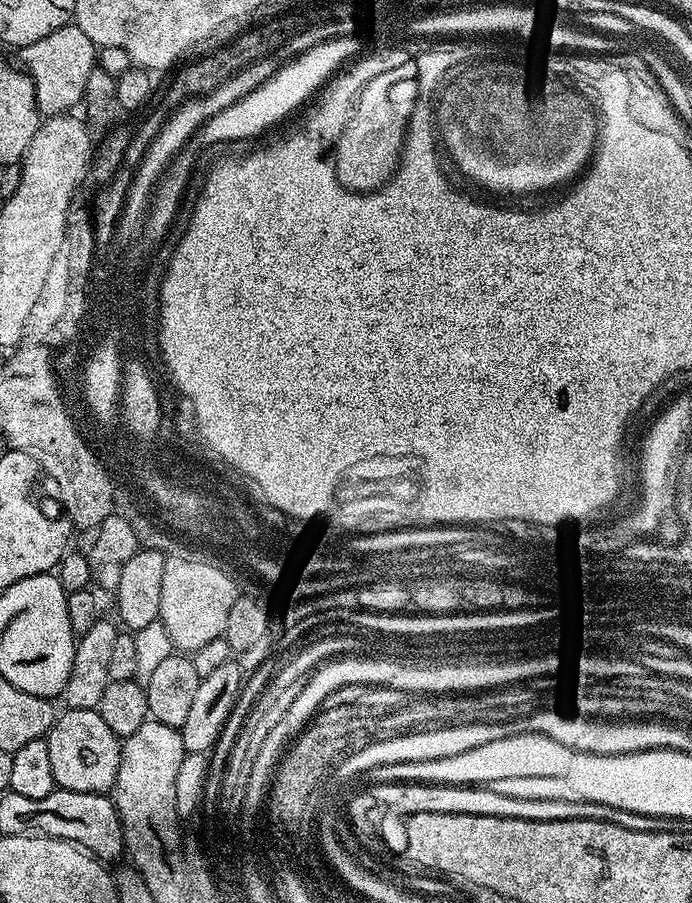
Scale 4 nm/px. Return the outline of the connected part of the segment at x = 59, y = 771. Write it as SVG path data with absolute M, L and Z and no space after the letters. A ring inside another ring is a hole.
M65 707L57 715L46 739L50 746L50 766L54 769L57 788L104 794L115 785L122 740L114 734L114 730L110 730L110 726L106 726L106 722L102 722L97 709Z

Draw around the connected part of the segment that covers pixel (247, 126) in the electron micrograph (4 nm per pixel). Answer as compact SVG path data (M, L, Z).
M338 38L319 44L296 56L253 93L228 106L226 110L219 111L205 122L208 126L208 148L217 147L224 142L236 142L260 135L266 128L272 127L290 115L307 99L308 102L343 67L344 60L349 61L362 51L361 41L354 38Z

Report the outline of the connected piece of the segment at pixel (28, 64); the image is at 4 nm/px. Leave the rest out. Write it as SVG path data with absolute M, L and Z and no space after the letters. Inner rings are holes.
M74 22L63 24L58 30L46 34L46 38L38 38L38 42L30 42L30 46L19 49L18 56L19 63L32 77L36 106L45 117L71 113L75 109L72 107L83 101L90 72L98 64L96 44L90 42Z

